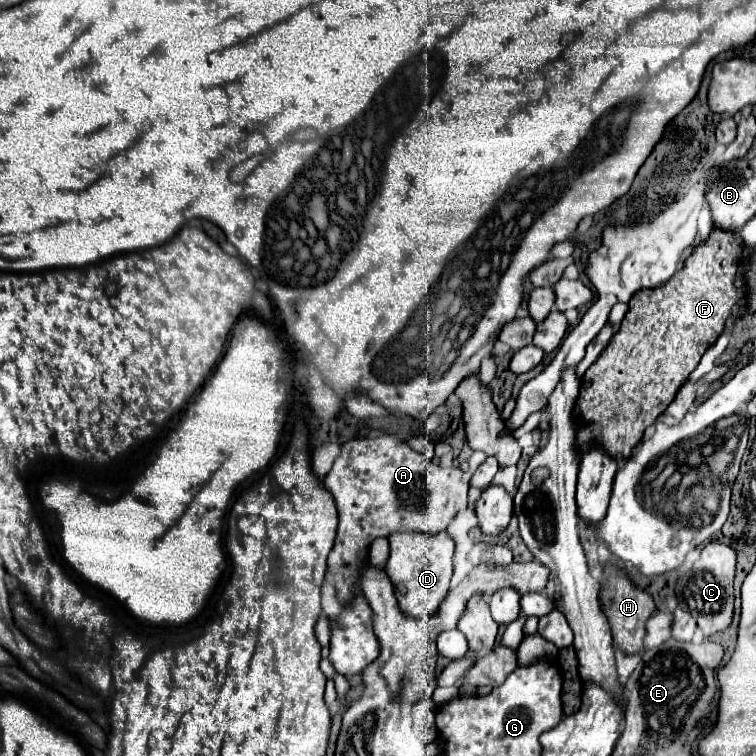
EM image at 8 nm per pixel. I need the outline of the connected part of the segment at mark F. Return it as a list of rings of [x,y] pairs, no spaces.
[[[715,229],[707,243],[699,245],[693,255],[685,261],[685,269],[675,273],[673,279],[669,279],[663,287],[643,289],[635,293],[635,297],[629,301],[629,311],[625,319],[621,321],[619,331],[611,337],[609,345],[603,349],[599,359],[585,371],[581,377],[579,387],[579,399],[575,403],[573,417],[577,421],[577,447],[583,453],[583,447],[601,447],[601,449],[589,449],[581,457],[579,467],[579,479],[577,479],[577,515],[581,521],[585,521],[587,527],[597,527],[599,521],[603,521],[603,515],[607,513],[607,503],[611,497],[613,477],[617,471],[615,457],[621,455],[623,459],[631,455],[635,449],[635,443],[643,439],[645,431],[655,423],[655,419],[661,415],[661,411],[667,409],[667,405],[675,399],[675,393],[683,387],[689,373],[699,365],[701,355],[705,349],[721,335],[725,317],[731,315],[731,307],[735,303],[741,303],[743,291],[735,291],[733,279],[735,279],[735,259],[741,253],[743,243],[733,233]]]

